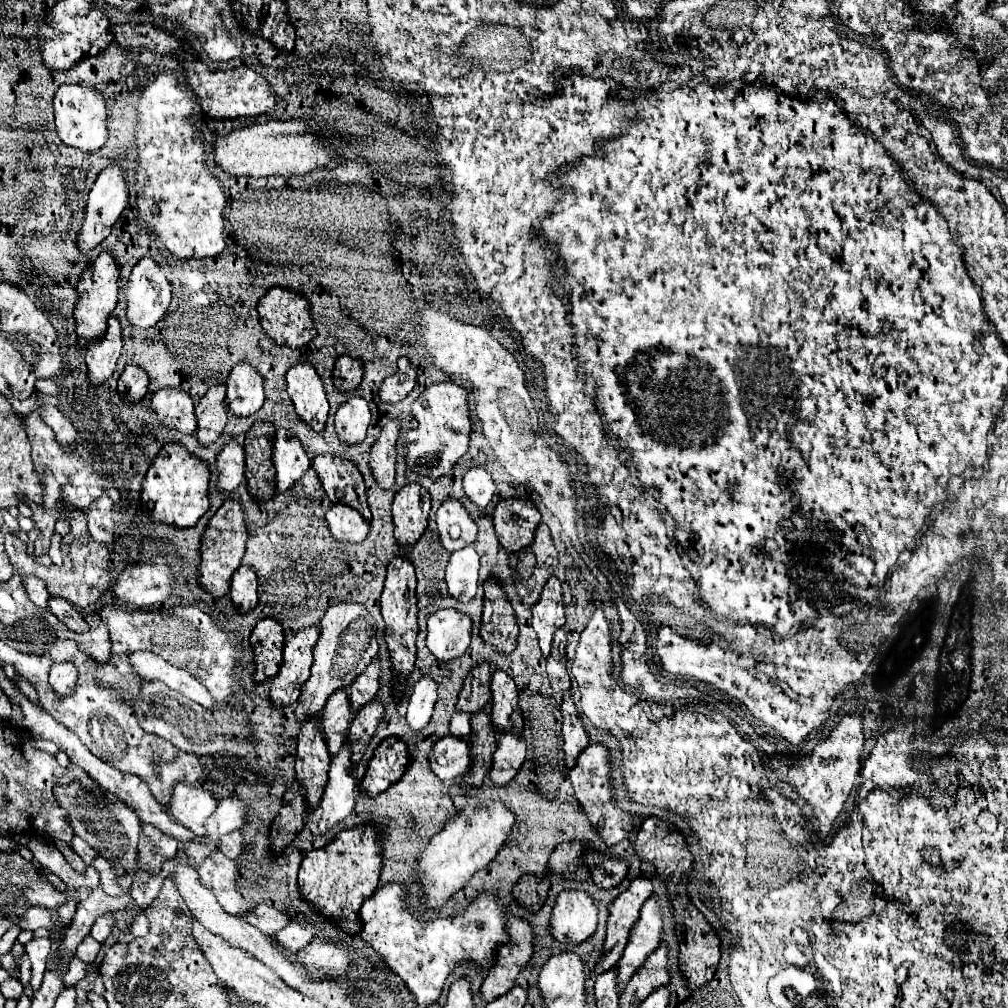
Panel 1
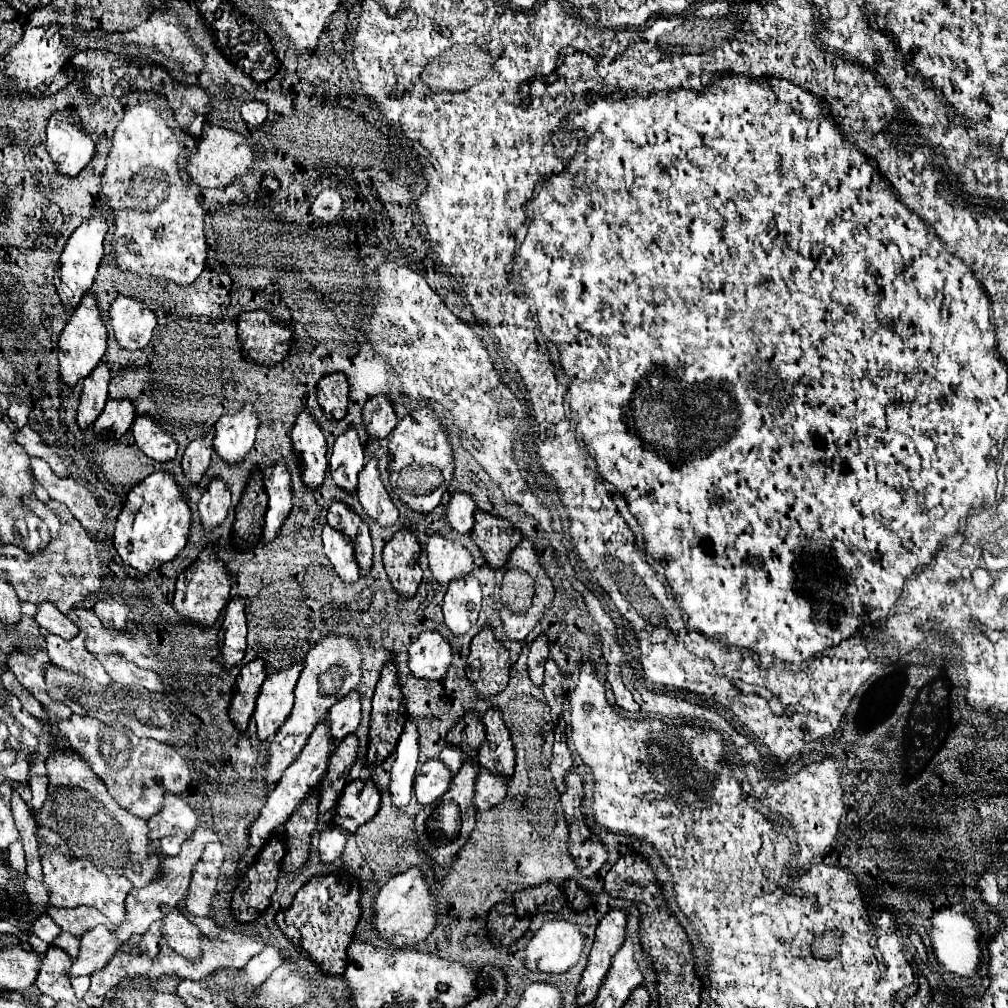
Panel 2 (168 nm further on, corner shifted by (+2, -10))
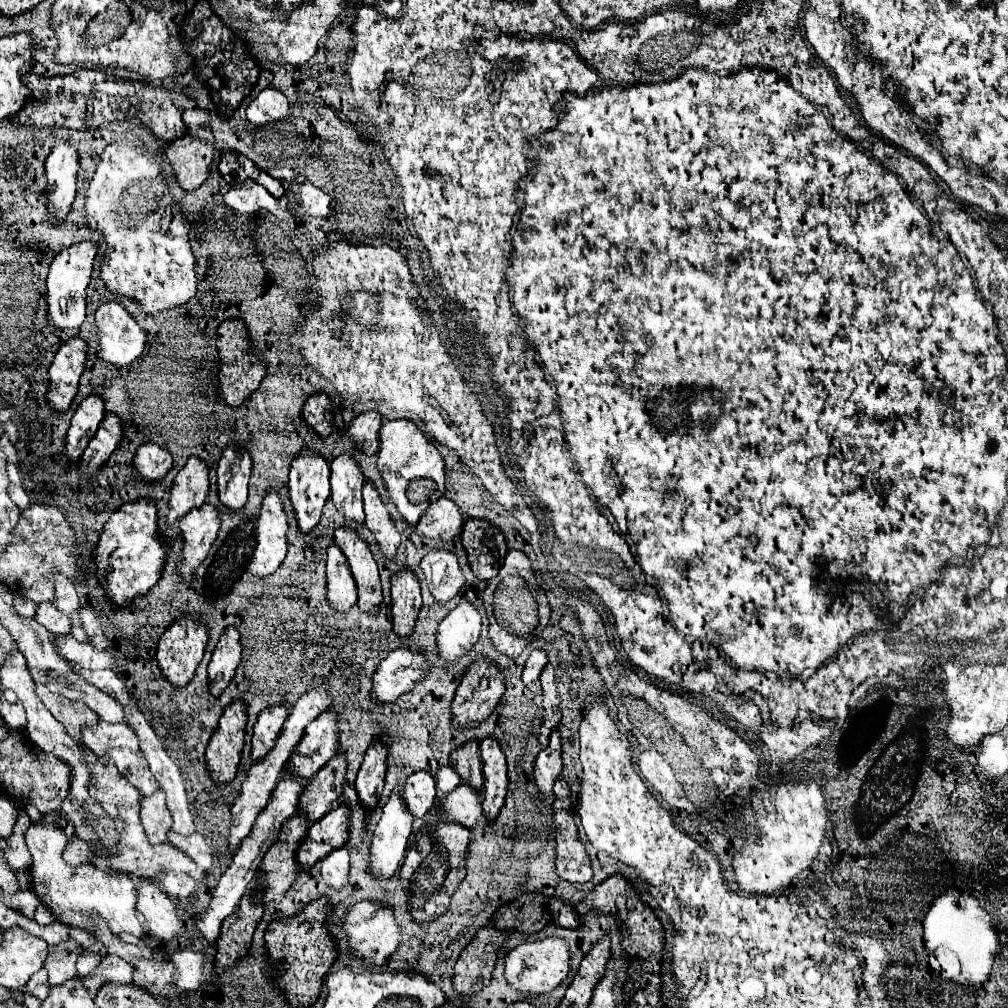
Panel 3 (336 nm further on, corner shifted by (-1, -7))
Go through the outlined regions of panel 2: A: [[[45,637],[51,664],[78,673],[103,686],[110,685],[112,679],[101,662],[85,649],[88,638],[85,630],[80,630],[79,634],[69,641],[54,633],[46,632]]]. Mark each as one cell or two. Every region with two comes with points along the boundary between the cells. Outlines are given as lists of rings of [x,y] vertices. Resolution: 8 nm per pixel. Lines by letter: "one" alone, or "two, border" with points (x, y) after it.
A: one

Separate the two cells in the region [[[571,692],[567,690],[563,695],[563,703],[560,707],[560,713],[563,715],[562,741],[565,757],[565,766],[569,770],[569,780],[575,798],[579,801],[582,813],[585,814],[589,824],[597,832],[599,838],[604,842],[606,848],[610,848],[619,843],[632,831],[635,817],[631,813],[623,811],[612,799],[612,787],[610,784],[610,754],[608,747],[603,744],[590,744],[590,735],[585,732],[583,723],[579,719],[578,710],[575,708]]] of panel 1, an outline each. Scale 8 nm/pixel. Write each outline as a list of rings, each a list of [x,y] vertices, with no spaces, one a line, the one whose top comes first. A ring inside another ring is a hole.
[[[567,690],[563,695],[563,703],[560,707],[560,713],[563,715],[561,731],[563,731],[563,752],[567,769],[573,769],[579,754],[590,745],[590,735],[585,732],[575,707],[571,692]]]
[[[590,744],[579,754],[577,763],[575,763],[573,769],[569,770],[568,774],[582,813],[585,814],[589,824],[597,832],[599,838],[602,839],[606,848],[610,848],[625,839],[625,837],[628,837],[634,827],[634,823],[631,824],[631,820],[635,821],[635,817],[631,813],[623,811],[612,799],[609,760],[610,754],[605,744]]]

